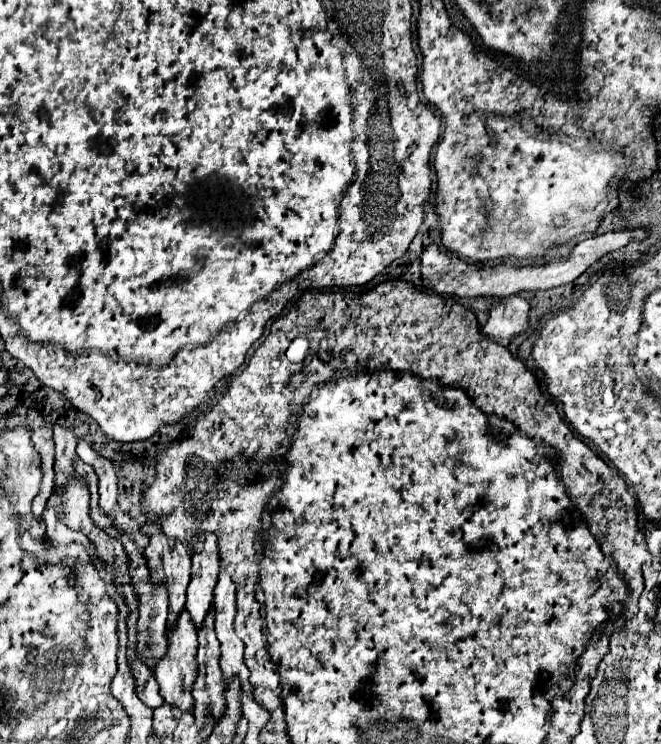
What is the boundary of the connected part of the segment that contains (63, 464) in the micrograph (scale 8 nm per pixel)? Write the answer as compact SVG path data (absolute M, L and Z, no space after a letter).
M53 425L53 441L55 441L55 485L59 487L59 483L63 483L67 479L67 475L83 475L89 483L91 499L95 499L97 475L95 475L91 465L83 463L77 457L77 453L75 453L75 447L77 447L75 433L67 427Z

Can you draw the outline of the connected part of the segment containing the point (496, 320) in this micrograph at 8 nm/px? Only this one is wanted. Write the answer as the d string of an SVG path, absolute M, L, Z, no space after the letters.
M511 295L507 299L501 299L491 305L489 319L483 325L483 333L489 337L511 339L527 329L527 313L529 303L523 297Z

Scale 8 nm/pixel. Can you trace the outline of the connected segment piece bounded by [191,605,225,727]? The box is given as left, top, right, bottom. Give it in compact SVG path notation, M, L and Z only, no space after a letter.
M211 605L209 615L205 617L203 625L199 627L199 647L197 647L197 679L193 683L193 711L199 727L203 727L205 711L209 709L211 715L217 719L225 709L223 699L223 671L219 667L219 641L213 631L215 607Z

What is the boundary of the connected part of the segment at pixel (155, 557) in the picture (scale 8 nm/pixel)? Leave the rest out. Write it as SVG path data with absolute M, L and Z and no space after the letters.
M161 521L147 522L141 527L142 533L150 537L145 549L144 557L149 569L155 569L155 577L159 581L167 583L169 591L169 619L167 625L171 625L177 615L185 609L185 589L189 583L191 573L191 555L189 547L181 541L175 541L173 547L169 547L167 537L155 531L161 529Z

